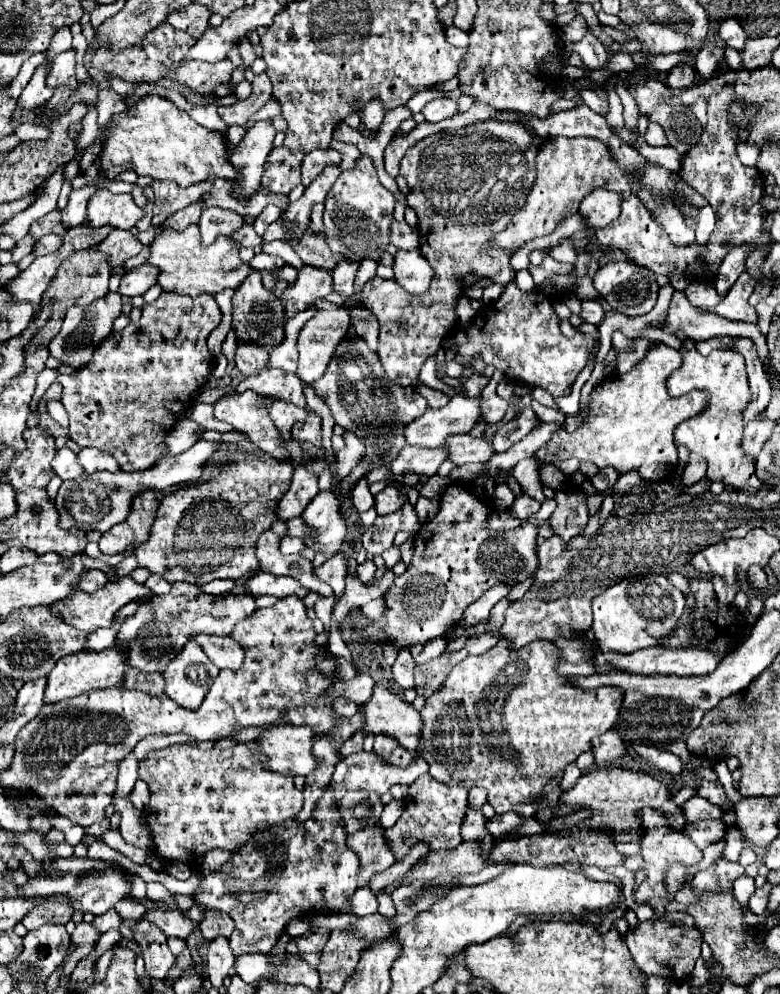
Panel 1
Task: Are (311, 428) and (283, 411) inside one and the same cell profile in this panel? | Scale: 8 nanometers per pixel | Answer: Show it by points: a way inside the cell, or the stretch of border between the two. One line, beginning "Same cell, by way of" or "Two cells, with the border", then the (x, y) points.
Two cells, with the border (291, 436), (293, 424), (301, 420), (306, 420), (308, 410)

